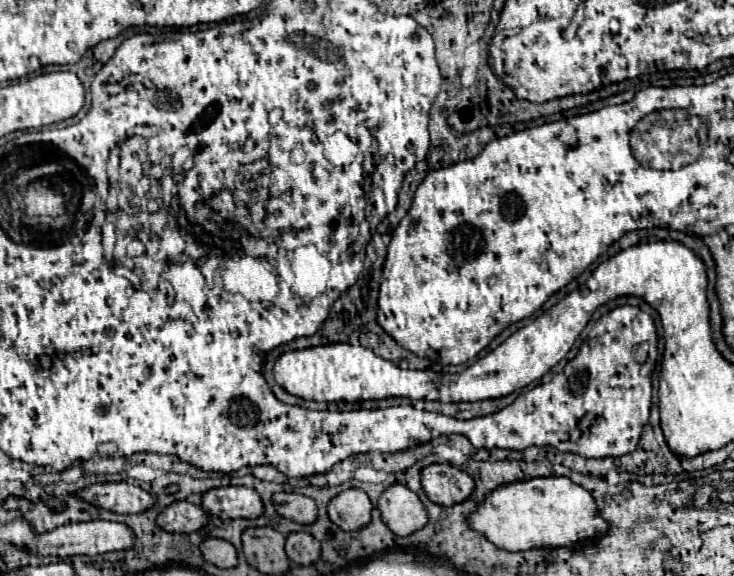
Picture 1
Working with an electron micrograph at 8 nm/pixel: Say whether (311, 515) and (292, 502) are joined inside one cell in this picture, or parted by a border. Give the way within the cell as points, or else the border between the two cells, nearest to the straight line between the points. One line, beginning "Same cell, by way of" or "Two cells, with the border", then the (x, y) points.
Same cell, by way of (301, 505)

